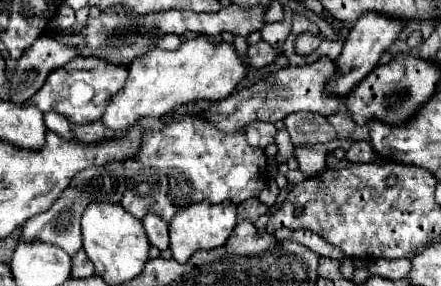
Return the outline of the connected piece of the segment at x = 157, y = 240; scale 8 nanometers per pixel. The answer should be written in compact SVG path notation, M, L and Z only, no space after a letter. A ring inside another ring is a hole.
M147 214L141 222L143 222L143 228L145 228L149 242L153 246L157 246L159 250L165 250L169 246L169 234L167 234L169 226L167 226L167 222L157 214Z

